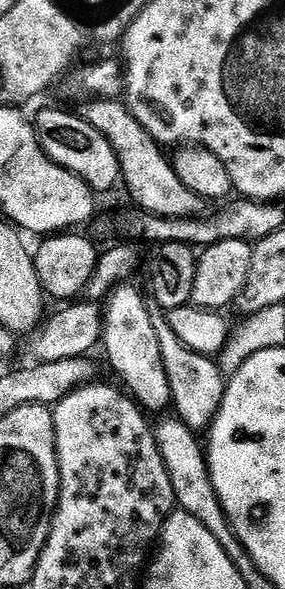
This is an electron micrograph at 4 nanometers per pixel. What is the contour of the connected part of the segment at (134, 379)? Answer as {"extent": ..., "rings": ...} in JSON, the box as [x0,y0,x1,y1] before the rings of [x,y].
{"extent":[103,283,173,414],"rings":[[[122,283],[109,294],[103,305],[104,314],[104,334],[103,348],[109,356],[109,365],[121,376],[120,384],[131,394],[134,401],[141,406],[142,410],[150,414],[157,413],[160,409],[169,409],[173,403],[171,387],[167,379],[167,371],[163,367],[163,351],[159,351],[159,335],[157,325],[153,317],[149,314],[149,309],[145,306],[145,301],[141,298],[139,290],[133,283]]]}

